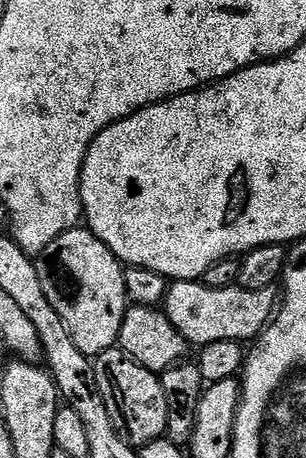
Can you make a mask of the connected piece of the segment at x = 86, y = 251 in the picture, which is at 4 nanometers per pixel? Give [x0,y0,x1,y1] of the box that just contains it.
[36,226,127,358]

